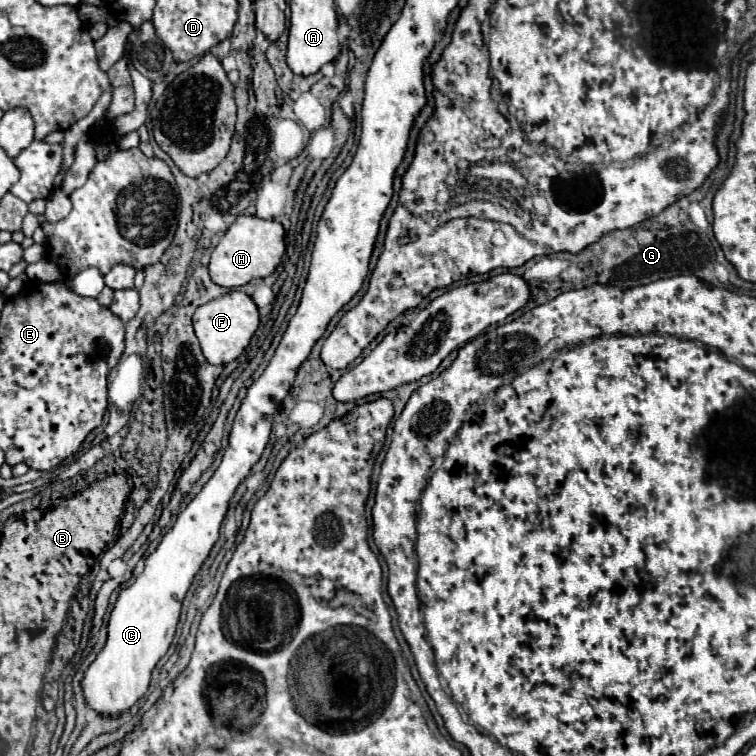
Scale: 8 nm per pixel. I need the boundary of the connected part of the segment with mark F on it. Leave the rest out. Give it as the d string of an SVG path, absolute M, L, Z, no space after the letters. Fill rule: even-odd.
M233 290L221 298L215 298L199 306L193 314L193 328L201 342L203 356L207 358L209 364L229 364L231 360L239 358L239 354L251 342L257 326L259 326L259 310L251 300L251 296L239 290Z

